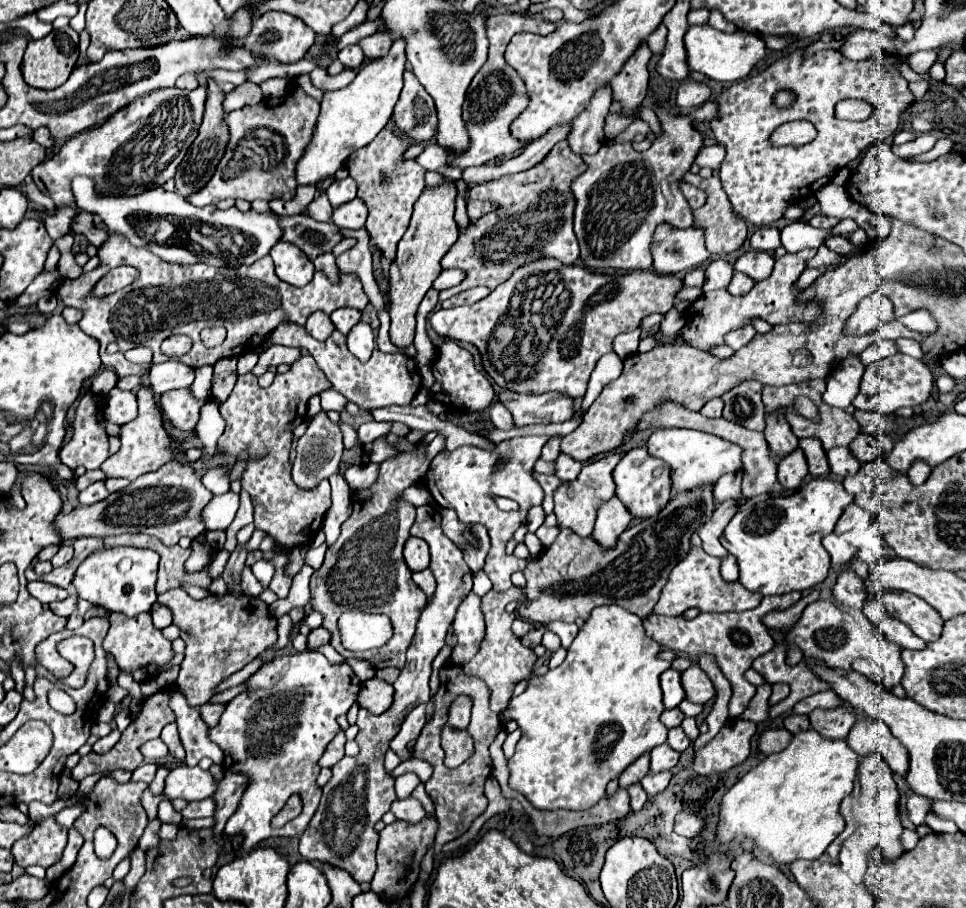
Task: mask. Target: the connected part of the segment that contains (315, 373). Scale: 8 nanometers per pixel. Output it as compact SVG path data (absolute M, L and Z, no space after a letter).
M304 354L290 366L286 374L276 374L274 382L268 388L258 386L258 378L252 376L252 372L238 376L232 394L220 406L220 414L226 420L226 430L220 436L218 452L222 456L240 456L242 452L248 452L246 468L240 476L240 482L242 490L250 494L254 504L254 526L270 534L276 540L276 546L280 546L280 550L264 552L264 558L270 558L276 566L270 590L278 598L284 598L292 584L292 578L286 578L282 572L288 552L294 546L308 544L316 536L322 524L322 516L330 508L328 480L320 482L314 490L302 490L290 478L290 460L288 460L294 420L298 426L306 418L306 404L310 396L330 388L332 384L320 372L312 356Z

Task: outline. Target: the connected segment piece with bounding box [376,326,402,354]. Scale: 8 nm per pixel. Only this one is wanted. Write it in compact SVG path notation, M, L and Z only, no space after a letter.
M380 326L376 344L378 344L378 350L384 350L384 352L392 352L392 354L394 354L394 352L402 352L402 350L398 350L398 348L390 342L390 338L388 338L388 326Z

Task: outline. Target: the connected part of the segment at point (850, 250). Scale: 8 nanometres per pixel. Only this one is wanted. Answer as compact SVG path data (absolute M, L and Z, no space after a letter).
M832 236L826 240L826 246L830 250L834 250L836 254L842 254L842 256L852 256L858 252L858 246L854 246L850 242L850 238L844 238L844 236Z

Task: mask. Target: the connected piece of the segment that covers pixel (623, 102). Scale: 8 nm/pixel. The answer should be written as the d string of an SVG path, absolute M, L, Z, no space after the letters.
M646 42L632 54L632 58L622 66L620 74L610 82L612 84L612 102L620 102L622 116L634 116L648 92L648 60L650 50Z

